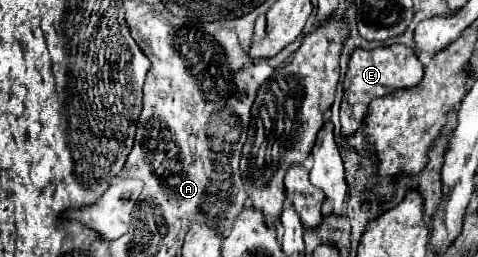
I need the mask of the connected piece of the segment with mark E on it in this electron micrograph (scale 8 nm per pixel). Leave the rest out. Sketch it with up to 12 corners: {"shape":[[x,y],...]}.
{"shape":[[405,45],[355,49],[343,83],[341,133],[367,105],[423,77]]}

